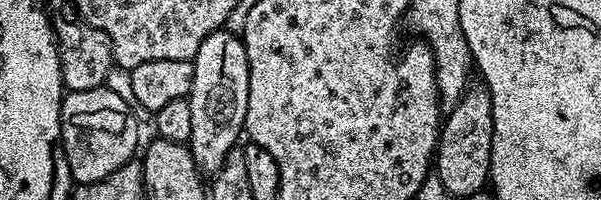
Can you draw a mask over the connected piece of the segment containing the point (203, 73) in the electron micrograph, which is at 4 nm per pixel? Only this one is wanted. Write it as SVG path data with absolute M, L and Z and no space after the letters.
M220 29L209 33L209 37L201 41L201 49L197 49L193 62L193 89L189 96L193 109L193 133L189 146L200 172L214 173L221 167L227 154L240 142L239 134L244 134L247 125L249 57L245 53L242 38L236 32Z

